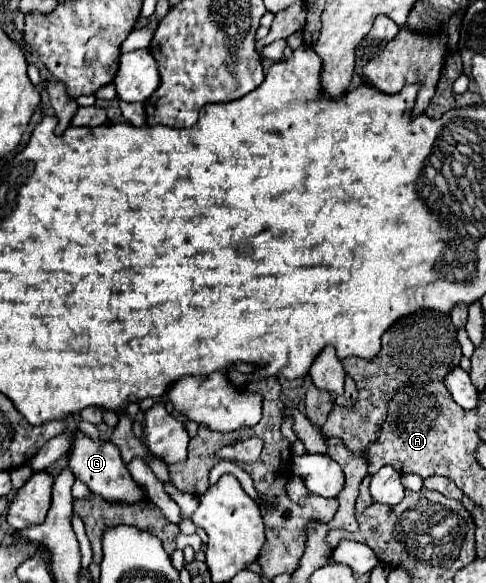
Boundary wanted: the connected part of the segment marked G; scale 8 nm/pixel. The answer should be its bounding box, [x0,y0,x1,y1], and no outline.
[69,430,147,504]

